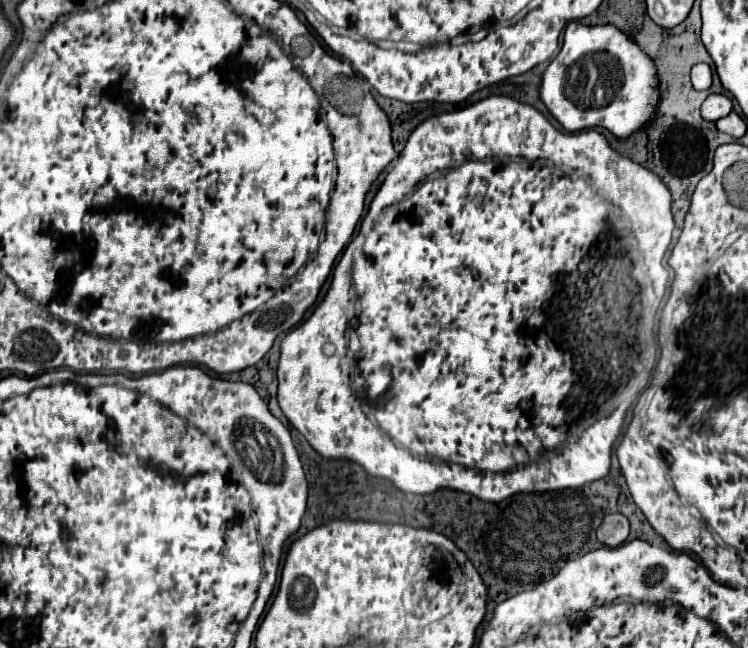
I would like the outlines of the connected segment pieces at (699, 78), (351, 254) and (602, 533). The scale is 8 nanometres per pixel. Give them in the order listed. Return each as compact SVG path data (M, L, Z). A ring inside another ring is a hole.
M697 63L691 69L691 83L697 91L707 91L711 87L711 67L707 63Z
M497 95L461 111L429 117L411 133L403 155L373 197L357 236L337 263L329 293L315 307L311 317L281 341L281 359L277 367L277 399L281 411L317 453L355 461L365 467L367 473L393 481L405 493L433 493L447 487L471 493L483 501L503 501L521 491L555 491L603 479L609 473L613 441L623 434L627 409L634 406L643 387L649 383L658 356L656 335L659 317L669 298L666 261L673 227L671 193L665 189L665 183L655 173L615 153L607 139L595 129L579 133L557 131L535 107ZM585 175L593 181L601 197L593 193L591 181ZM609 263L615 263L615 273L609 271Z
M621 513L605 515L597 529L597 539L607 547L619 547L621 543L625 543L627 535L629 535L629 521Z

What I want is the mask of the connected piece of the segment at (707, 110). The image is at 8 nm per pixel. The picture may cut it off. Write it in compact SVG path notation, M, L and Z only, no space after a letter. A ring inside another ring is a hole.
M709 95L703 105L701 105L701 115L707 119L707 121L719 121L721 117L729 115L731 113L731 99L725 97L725 95Z

